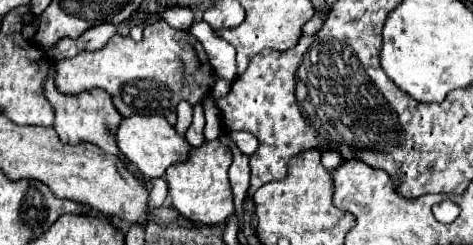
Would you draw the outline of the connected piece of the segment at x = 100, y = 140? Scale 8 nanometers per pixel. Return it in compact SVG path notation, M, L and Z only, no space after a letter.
M52 62L50 72L48 72L48 80L46 80L46 84L44 84L44 96L48 98L48 102L50 102L52 108L54 108L54 114L56 114L54 130L58 132L60 140L66 142L66 144L68 144L68 142L72 142L72 144L78 144L78 142L96 144L96 146L102 148L104 152L118 154L118 156L128 164L128 160L118 152L112 134L108 132L110 128L116 128L116 126L118 126L118 120L122 120L122 116L118 114L118 110L116 110L114 104L112 104L110 94L108 94L106 90L100 90L100 88L86 90L86 92L80 92L80 94L62 94L62 92L58 92L58 88L56 88L56 84L54 84L54 76L56 76L56 64Z

